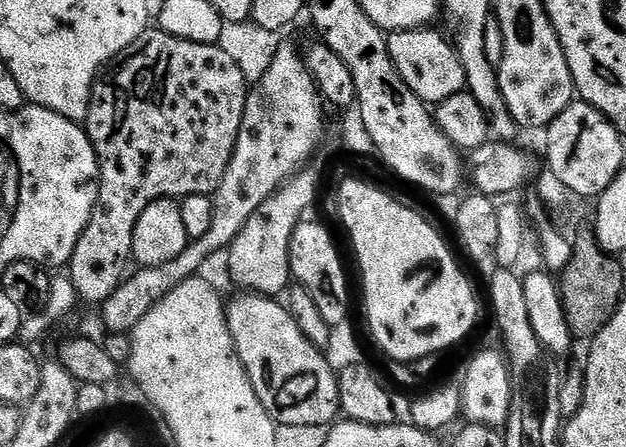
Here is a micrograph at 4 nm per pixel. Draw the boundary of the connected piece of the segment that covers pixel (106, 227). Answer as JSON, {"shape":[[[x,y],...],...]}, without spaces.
{"shape":[[[156,28],[146,30],[143,36],[139,36],[139,40],[135,40],[135,44],[126,48],[120,58],[106,66],[97,75],[96,80],[93,81],[89,114],[84,120],[83,129],[89,135],[93,147],[97,149],[97,160],[101,164],[101,177],[97,188],[97,205],[99,208],[94,210],[83,236],[79,236],[79,244],[75,244],[75,252],[67,267],[67,277],[75,284],[75,292],[82,303],[94,302],[94,304],[100,304],[105,302],[107,296],[111,296],[111,292],[115,292],[115,288],[119,288],[119,284],[125,281],[133,256],[135,224],[139,224],[139,216],[143,216],[143,212],[147,212],[150,204],[158,202],[160,198],[180,200],[189,198],[193,194],[212,196],[221,187],[223,176],[233,159],[236,138],[239,136],[240,125],[243,122],[246,93],[247,81],[243,72],[218,45],[208,46],[207,44],[195,44],[191,40],[179,40],[175,36]]]}

